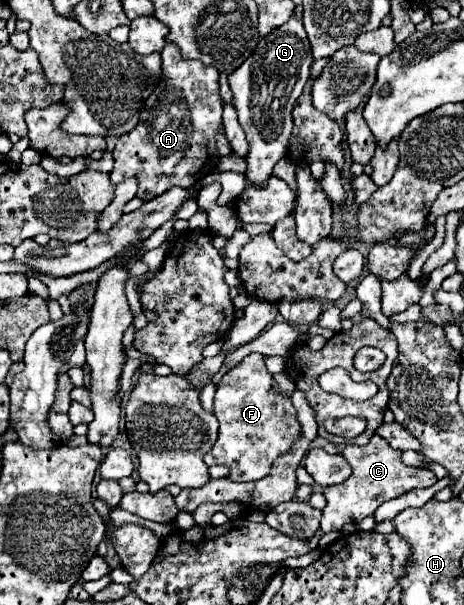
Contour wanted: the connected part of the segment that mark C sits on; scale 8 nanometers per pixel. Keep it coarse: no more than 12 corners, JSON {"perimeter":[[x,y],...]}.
{"perimeter":[[374,434],[342,456],[352,476],[324,488],[322,532],[438,480]]}

